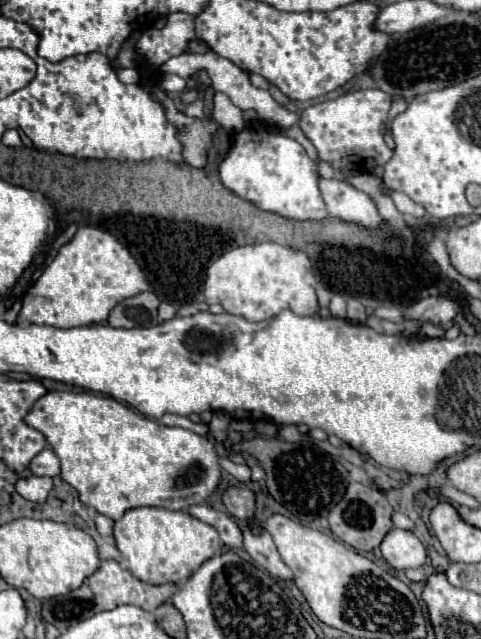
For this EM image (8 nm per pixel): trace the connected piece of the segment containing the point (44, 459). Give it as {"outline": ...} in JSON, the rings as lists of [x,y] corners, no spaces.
{"outline":[[[48,447],[42,453],[38,453],[32,461],[30,461],[30,471],[34,475],[46,475],[46,477],[56,477],[60,475],[60,459],[58,455]]]}

